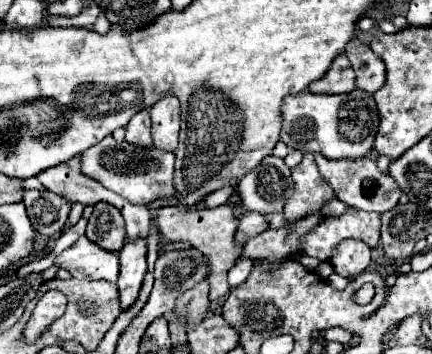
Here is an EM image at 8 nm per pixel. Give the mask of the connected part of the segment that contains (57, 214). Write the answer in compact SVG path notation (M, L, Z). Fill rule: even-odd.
M30 189L24 193L24 205L32 227L46 237L60 233L70 213L70 203L52 191L40 193Z

